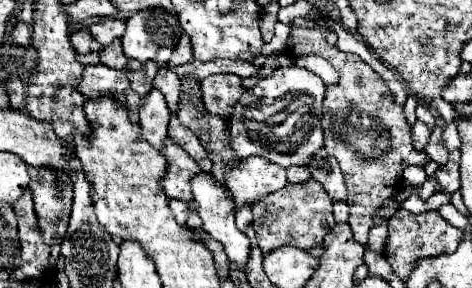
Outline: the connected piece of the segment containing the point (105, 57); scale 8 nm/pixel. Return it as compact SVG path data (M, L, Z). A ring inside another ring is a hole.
M113 40L111 46L103 48L99 52L101 56L101 62L109 68L115 68L115 70L123 70L123 72L129 72L133 68L137 68L137 64L133 64L125 54L123 54L123 48L121 48L121 40Z

